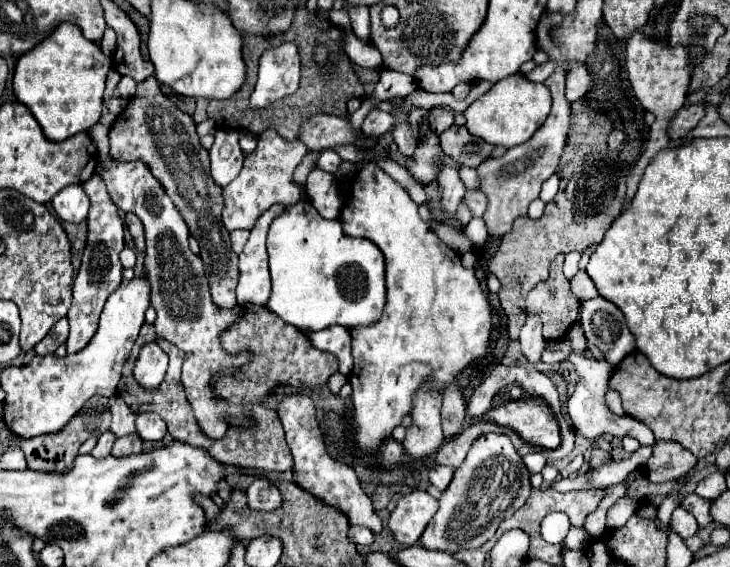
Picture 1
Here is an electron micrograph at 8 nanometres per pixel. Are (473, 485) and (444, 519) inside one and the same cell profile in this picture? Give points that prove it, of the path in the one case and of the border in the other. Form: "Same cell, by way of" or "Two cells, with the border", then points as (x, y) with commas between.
Same cell, by way of (461, 490), (446, 515)

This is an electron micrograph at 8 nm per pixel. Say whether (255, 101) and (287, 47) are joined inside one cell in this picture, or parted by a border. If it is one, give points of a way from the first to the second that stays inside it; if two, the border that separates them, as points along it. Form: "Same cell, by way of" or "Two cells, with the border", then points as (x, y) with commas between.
Same cell, by way of (262, 93), (278, 71)

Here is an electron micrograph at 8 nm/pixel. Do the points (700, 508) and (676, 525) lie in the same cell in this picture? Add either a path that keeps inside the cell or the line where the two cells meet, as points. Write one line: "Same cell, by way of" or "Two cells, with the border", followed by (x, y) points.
Two cells, with the border (681, 506), (684, 507), (686, 511), (689, 511), (696, 518), (696, 521), (698, 522), (700, 528)

